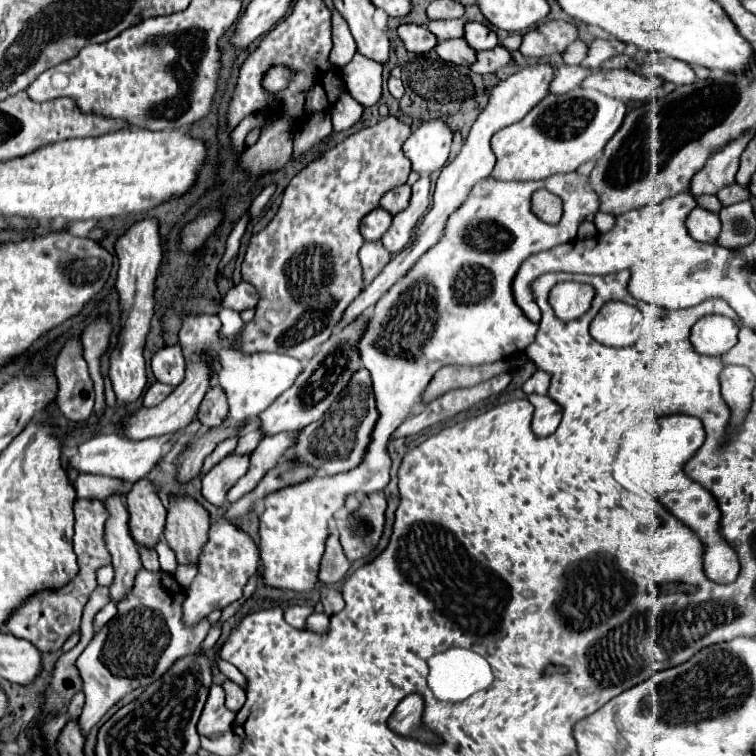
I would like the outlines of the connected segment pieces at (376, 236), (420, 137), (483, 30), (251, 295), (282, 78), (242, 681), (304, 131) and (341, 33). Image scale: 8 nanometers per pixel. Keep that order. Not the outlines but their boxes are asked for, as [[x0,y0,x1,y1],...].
[[360,208,392,242],[404,118,452,174],[464,22,498,50],[222,282,258,312],[264,68,290,92],[218,660,246,688],[292,112,332,160],[330,8,356,68]]

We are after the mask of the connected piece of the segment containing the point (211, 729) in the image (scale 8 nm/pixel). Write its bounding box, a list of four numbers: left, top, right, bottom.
[198,684,236,738]

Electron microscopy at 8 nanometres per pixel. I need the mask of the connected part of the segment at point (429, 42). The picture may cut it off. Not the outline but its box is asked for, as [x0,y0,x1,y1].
[398,24,436,54]

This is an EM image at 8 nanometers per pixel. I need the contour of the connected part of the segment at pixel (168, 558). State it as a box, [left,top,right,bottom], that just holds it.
[154,540,178,574]

